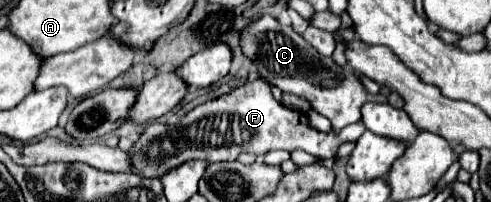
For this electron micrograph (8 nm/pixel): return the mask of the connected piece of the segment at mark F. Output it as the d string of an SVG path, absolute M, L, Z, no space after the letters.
M252 81L236 87L228 95L220 95L194 107L174 127L166 123L150 123L128 153L132 171L148 179L160 179L168 171L192 159L206 163L236 161L240 153L266 155L272 149L302 149L310 155L316 155L318 159L330 159L336 155L338 145L346 141L358 141L364 131L366 127L360 121L358 125L348 125L340 133L320 133L310 127L306 113L288 109L286 105L278 103L270 93L268 83Z

